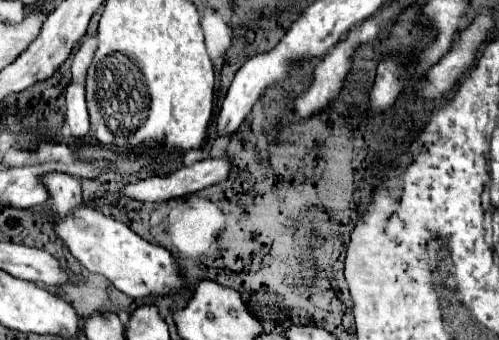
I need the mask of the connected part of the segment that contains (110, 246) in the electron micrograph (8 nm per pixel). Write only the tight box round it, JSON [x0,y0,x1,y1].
[42,171,184,299]

